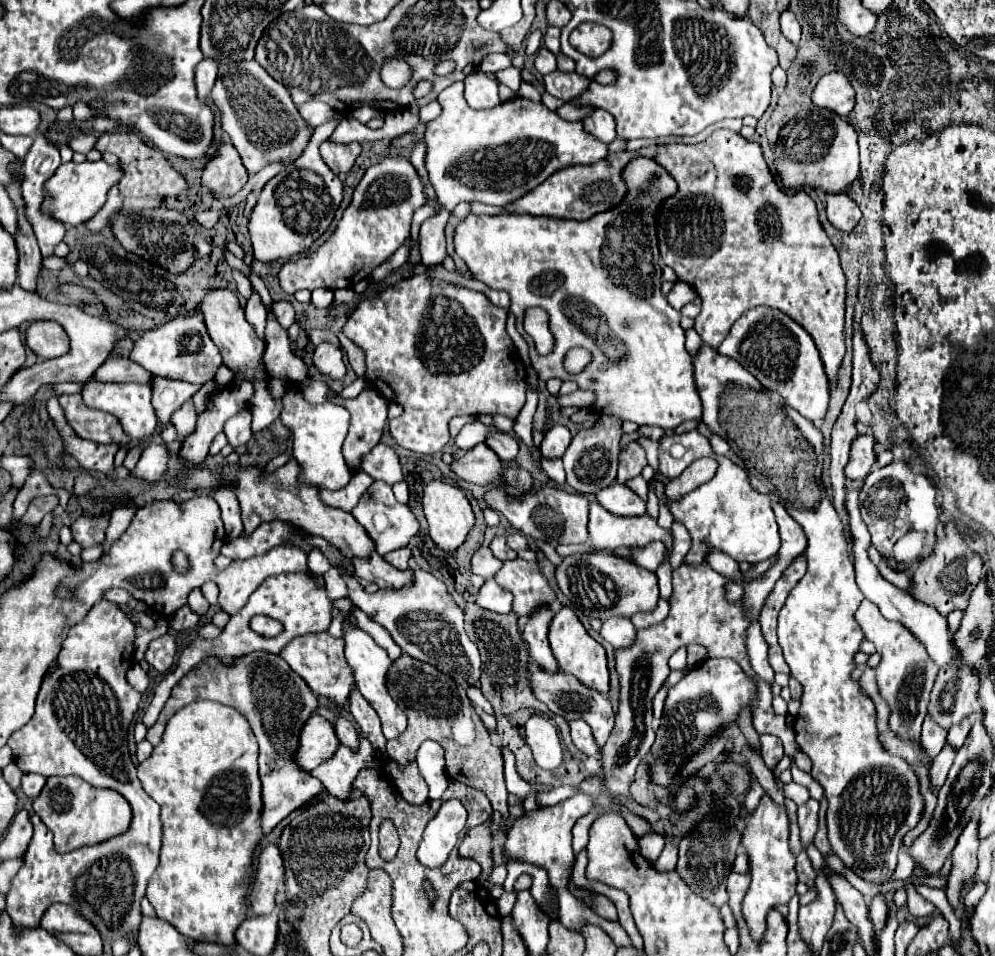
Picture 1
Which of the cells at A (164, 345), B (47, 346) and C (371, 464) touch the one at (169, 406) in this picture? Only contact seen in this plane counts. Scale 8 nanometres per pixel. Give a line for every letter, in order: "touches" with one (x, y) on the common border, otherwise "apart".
A: touches (176, 379)
B: apart
C: apart

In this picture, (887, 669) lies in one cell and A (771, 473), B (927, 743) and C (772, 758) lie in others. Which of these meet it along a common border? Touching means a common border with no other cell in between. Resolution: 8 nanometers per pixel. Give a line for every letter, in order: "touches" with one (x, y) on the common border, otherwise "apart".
A: touches (857, 621)
B: touches (921, 730)
C: apart

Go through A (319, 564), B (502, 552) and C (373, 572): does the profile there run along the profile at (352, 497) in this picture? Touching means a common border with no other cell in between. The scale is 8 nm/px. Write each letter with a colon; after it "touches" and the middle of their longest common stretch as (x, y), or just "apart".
A: apart
B: apart
C: apart

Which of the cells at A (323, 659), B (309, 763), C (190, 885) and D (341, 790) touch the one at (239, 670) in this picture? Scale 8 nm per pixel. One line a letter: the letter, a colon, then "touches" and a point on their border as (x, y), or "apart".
A: touches (298, 674)
B: touches (297, 744)
C: touches (254, 735)
D: touches (320, 781)

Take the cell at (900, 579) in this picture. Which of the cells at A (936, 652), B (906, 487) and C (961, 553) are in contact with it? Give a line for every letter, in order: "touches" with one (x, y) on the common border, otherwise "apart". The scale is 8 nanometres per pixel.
A: touches (881, 573)
B: touches (876, 549)
C: touches (910, 580)

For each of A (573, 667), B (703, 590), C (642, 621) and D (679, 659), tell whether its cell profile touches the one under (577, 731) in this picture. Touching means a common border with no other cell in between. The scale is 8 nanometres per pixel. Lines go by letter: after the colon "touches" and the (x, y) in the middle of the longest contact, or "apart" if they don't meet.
A: apart
B: touches (600, 754)
C: apart
D: apart

